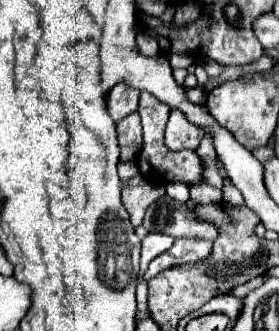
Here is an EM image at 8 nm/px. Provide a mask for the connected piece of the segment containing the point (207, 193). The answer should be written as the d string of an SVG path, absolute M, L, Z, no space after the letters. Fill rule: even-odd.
M203 185L203 187L191 187L191 199L197 205L205 205L205 203L215 203L221 201L221 191L211 187L211 185Z

